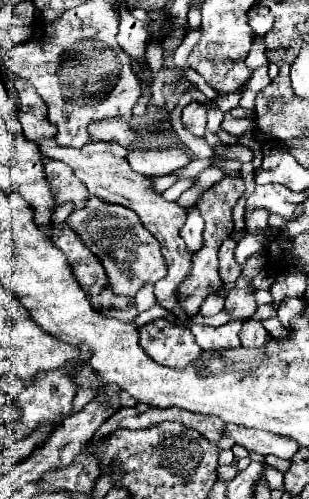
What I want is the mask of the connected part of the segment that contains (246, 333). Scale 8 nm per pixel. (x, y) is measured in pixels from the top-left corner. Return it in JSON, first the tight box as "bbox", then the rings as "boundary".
{"bbox":[238,319,270,349],"boundary":[[[248,319],[242,325],[242,329],[240,329],[238,335],[240,335],[242,347],[246,347],[246,349],[262,349],[268,343],[268,339],[270,339],[270,335],[262,327],[262,323],[252,321],[252,319]]]}

